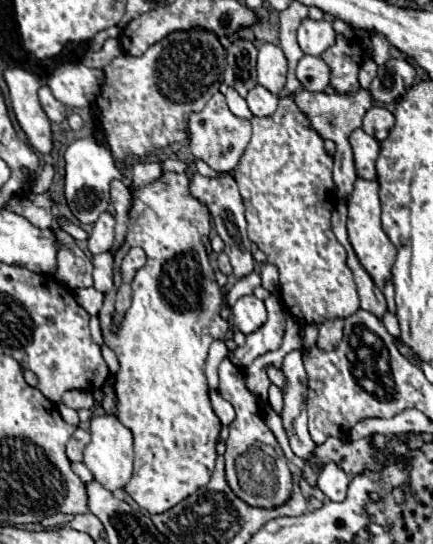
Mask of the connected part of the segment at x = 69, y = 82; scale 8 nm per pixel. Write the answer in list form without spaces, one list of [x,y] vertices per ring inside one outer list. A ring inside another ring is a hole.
[[[81,63],[59,65],[47,85],[53,95],[67,107],[91,107],[101,89],[101,71],[93,71]]]

